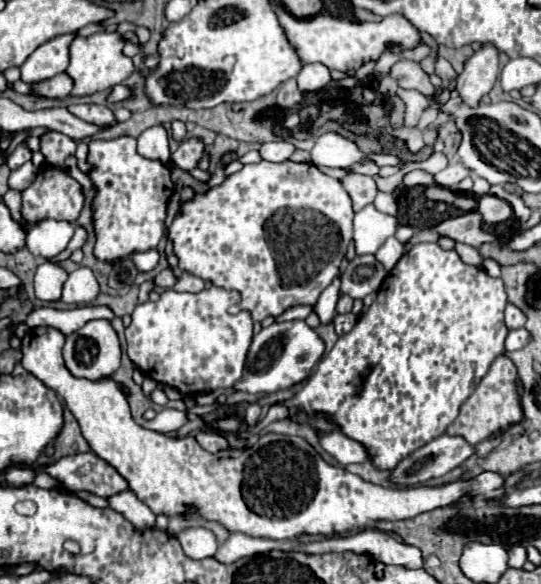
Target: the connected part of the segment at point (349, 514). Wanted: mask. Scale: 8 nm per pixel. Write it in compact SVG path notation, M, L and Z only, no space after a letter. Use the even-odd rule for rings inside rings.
M35 327L29 329L27 335L21 339L23 359L21 365L43 381L49 389L53 389L65 405L71 409L75 419L81 425L81 433L91 445L91 449L115 467L121 477L129 483L129 489L155 513L155 515L185 515L187 509L195 509L199 517L207 521L221 523L229 533L245 533L249 537L261 539L297 539L297 535L325 535L335 537L343 535L345 531L365 529L377 521L399 521L399 519L413 519L419 513L433 511L437 507L455 505L463 497L471 497L473 501L485 503L501 503L509 489L505 485L507 475L497 471L481 471L471 479L457 479L443 485L419 485L419 487L383 487L361 477L345 471L343 467L329 465L305 439L301 437L287 437L279 433L265 433L253 447L245 449L223 449L217 453L205 451L191 435L183 439L171 439L163 433L143 429L137 425L129 413L129 403L125 395L119 391L117 383L111 379L101 381L85 381L73 377L61 357L61 349L65 343L65 335L53 327Z

